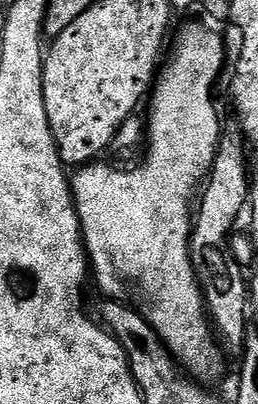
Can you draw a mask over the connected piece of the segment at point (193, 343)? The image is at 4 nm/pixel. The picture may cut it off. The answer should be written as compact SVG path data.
M188 24L181 30L176 49L168 65L166 60L159 69L158 79L150 92L152 109L146 112L146 151L139 163L127 168L93 162L81 167L77 171L80 173L70 180L94 284L96 280L97 286L106 292L104 294L110 294L111 299L117 301L125 299L140 316L144 315L147 327L159 336L161 345L168 349L176 364L200 382L208 382L204 380L212 380L219 374L222 357L188 254L194 223L192 191L199 180L201 183L207 177L216 149L220 147L222 119L212 101L214 92L208 88L208 84L218 84L226 68L226 64L208 60L208 40L214 40L216 35L212 28L203 28L200 24Z

